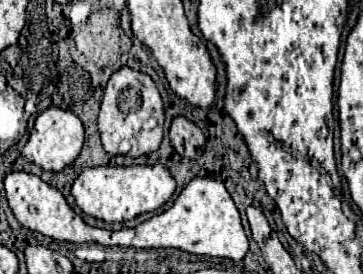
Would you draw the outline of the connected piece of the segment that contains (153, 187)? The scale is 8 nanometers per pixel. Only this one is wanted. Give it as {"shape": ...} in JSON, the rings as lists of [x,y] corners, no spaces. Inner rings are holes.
{"shape":[[[132,165],[132,167],[90,167],[72,183],[72,197],[86,213],[106,223],[130,221],[142,213],[154,213],[176,191],[176,181],[164,165]]]}

